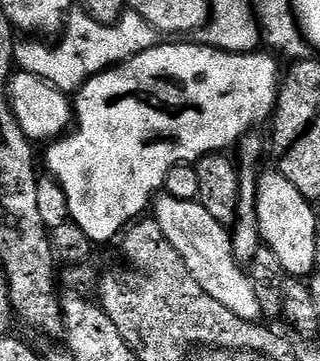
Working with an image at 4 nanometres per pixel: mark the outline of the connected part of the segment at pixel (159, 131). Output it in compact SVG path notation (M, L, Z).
M162 41L158 46L132 57L128 61L110 67L106 71L93 75L76 93L73 100L73 114L76 122L69 133L56 138L46 148L46 167L53 179L58 182L60 189L64 189L64 197L67 198L70 219L84 233L88 233L91 244L106 243L109 239L117 240L125 232L131 223L135 222L143 214L142 211L151 206L152 200L165 188L168 173L181 163L194 165L199 159L206 155L225 152L225 147L233 148L241 140L242 136L249 134L256 123L262 123L271 118L274 113L274 104L278 102L278 89L280 86L279 60L270 53L255 53L245 55L244 53L228 53L215 47L207 47L201 42L186 43L190 41Z

